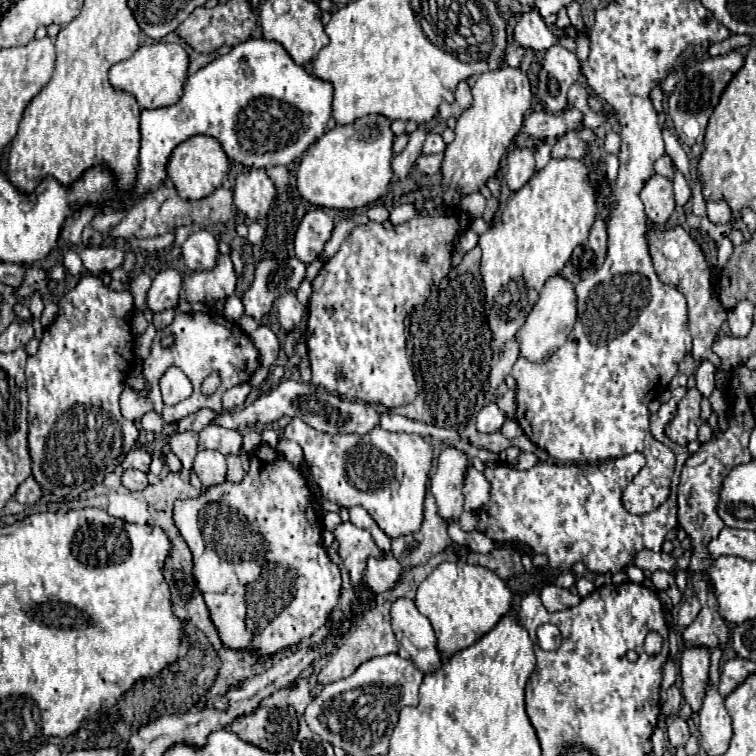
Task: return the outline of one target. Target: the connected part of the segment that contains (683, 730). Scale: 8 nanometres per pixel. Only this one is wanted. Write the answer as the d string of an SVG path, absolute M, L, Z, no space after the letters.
M674 718L670 724L668 724L668 740L674 748L678 746L684 746L690 738L690 730L688 730L688 724L682 720L682 718Z

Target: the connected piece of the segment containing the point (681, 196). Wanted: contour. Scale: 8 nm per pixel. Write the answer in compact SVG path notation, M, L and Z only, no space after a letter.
M674 172L674 196L676 196L676 206L684 208L690 200L690 188L686 178L680 172Z

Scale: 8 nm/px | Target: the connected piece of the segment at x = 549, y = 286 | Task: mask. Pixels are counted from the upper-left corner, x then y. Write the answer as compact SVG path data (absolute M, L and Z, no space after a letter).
M560 274L550 276L538 296L538 302L534 304L532 312L528 314L524 326L518 332L518 340L520 340L520 356L532 360L532 362L542 362L544 358L548 358L552 352L556 352L566 336L570 334L570 330L576 324L576 292L574 292L574 284L570 280L564 280Z

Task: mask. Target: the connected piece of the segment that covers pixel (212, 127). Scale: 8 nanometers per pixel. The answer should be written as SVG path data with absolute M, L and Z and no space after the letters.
M250 38L234 46L228 54L218 56L196 74L188 76L184 84L182 98L166 108L144 110L140 118L140 166L136 178L136 192L146 194L154 190L166 178L166 162L172 150L196 134L212 136L220 142L226 156L232 162L240 162L246 168L270 168L270 166L288 166L300 158L306 148L316 142L324 132L332 112L332 86L298 66L282 44L268 42L264 38Z

